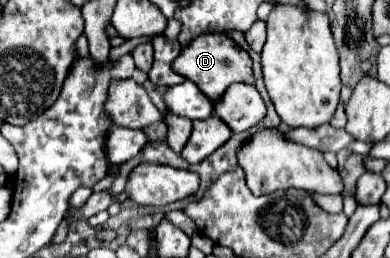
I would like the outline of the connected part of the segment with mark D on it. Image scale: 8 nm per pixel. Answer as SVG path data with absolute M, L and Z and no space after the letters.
M208 33L196 37L188 47L182 49L182 53L176 57L176 63L172 65L176 73L184 75L192 83L198 85L198 89L212 101L220 101L226 89L232 83L248 83L254 85L254 75L252 75L252 59L250 55L226 33Z

